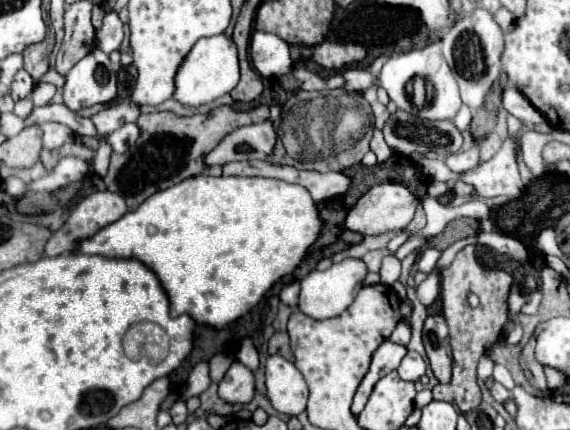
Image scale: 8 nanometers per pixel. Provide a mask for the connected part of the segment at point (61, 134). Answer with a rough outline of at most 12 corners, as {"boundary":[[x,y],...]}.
{"boundary":[[58,122],[44,124],[44,148],[74,142],[74,132]]}

